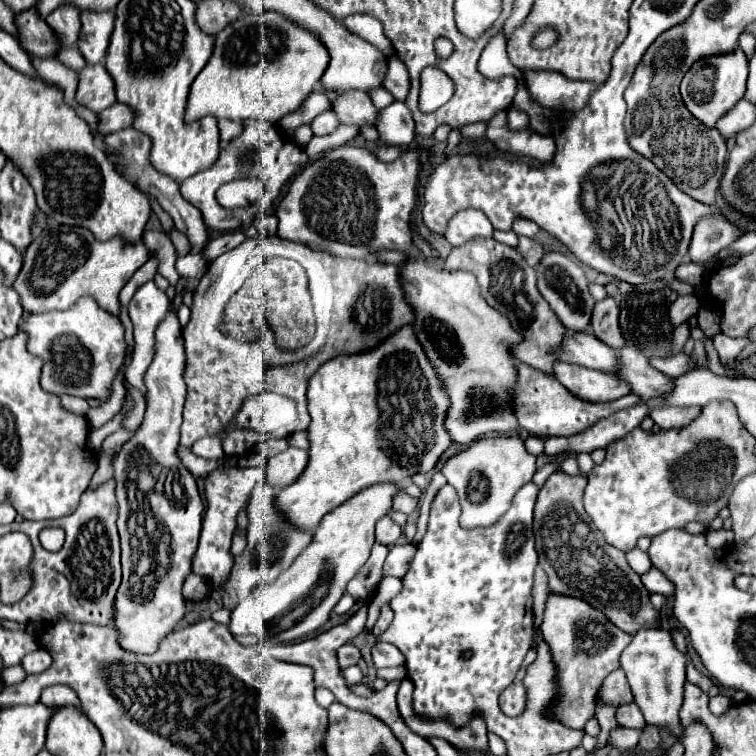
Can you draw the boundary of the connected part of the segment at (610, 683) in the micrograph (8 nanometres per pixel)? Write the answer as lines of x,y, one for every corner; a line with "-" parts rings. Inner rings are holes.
615,669
613,673
609,673
605,677
603,687
599,691
599,697
605,703
615,705
615,707
619,707
621,703
633,701
633,693
629,689
629,683
627,683
627,677
625,677
625,671
623,669

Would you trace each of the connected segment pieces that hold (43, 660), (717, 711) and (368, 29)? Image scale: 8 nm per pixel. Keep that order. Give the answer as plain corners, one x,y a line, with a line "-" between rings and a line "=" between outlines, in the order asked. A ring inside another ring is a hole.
41,649
37,653
29,653
29,657
25,657
25,661
23,661
23,667
27,673
43,673
49,669
51,663
53,663
51,653
=
718,694
709,700
709,709
714,715
721,715
729,709
732,698
=
349,15
343,19
345,29
349,29
349,33
359,35
361,39
369,41
373,47
377,47
385,57
395,55
395,49
391,45
391,41
385,37
383,33
383,25
369,15

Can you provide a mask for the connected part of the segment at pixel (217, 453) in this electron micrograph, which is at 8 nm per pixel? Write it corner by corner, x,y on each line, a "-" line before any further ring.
213,435
213,437
201,437
197,443
193,443
191,451
203,459
221,459
225,457
223,447
221,447
221,437

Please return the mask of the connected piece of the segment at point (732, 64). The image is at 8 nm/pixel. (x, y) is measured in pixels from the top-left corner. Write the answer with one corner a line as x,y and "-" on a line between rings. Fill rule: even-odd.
737,47
731,53
703,57
701,61
693,63
693,67
685,73
681,81
681,97
685,107
695,119
705,123
707,127
713,127
717,119
721,119
739,99
743,99
745,81
747,81
747,57

